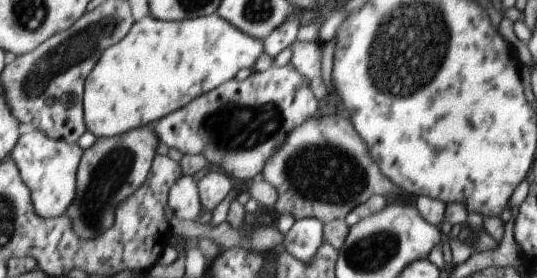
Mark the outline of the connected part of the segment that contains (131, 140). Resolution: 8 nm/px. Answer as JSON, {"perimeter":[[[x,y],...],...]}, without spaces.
{"perimeter":[[[143,126],[124,135],[97,138],[96,143],[85,150],[79,167],[79,194],[67,211],[75,225],[76,235],[92,239],[114,225],[116,209],[120,203],[134,195],[146,183],[154,147],[156,135],[152,135],[148,126]]]}

